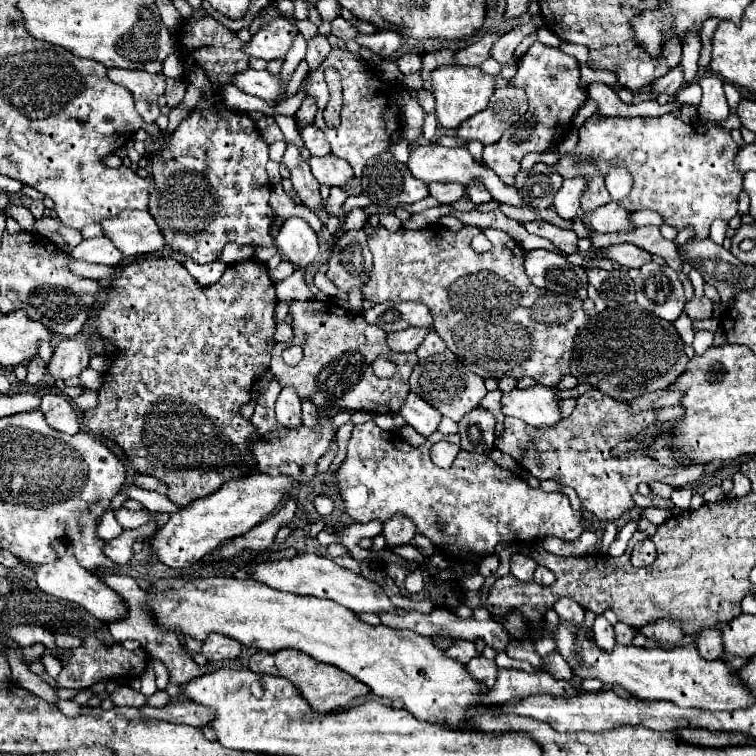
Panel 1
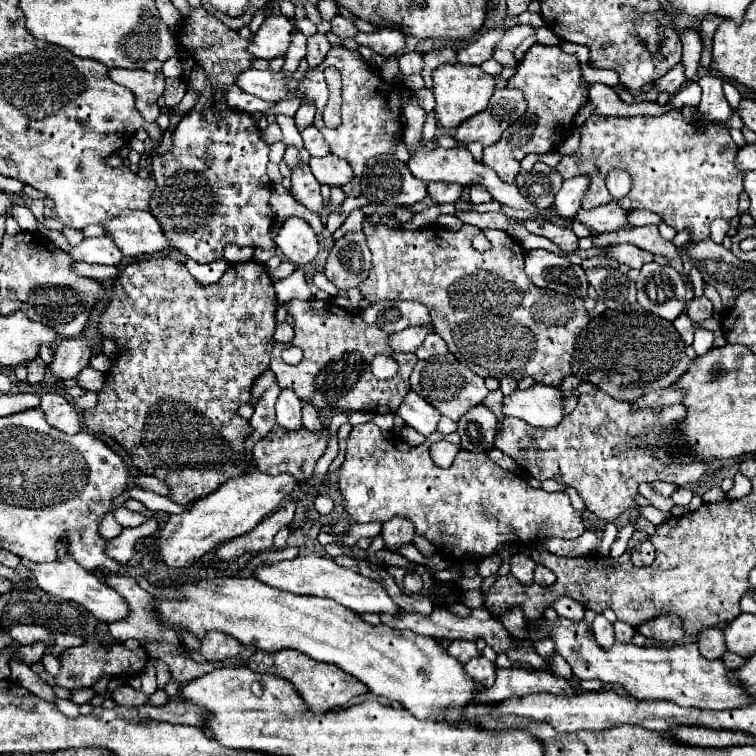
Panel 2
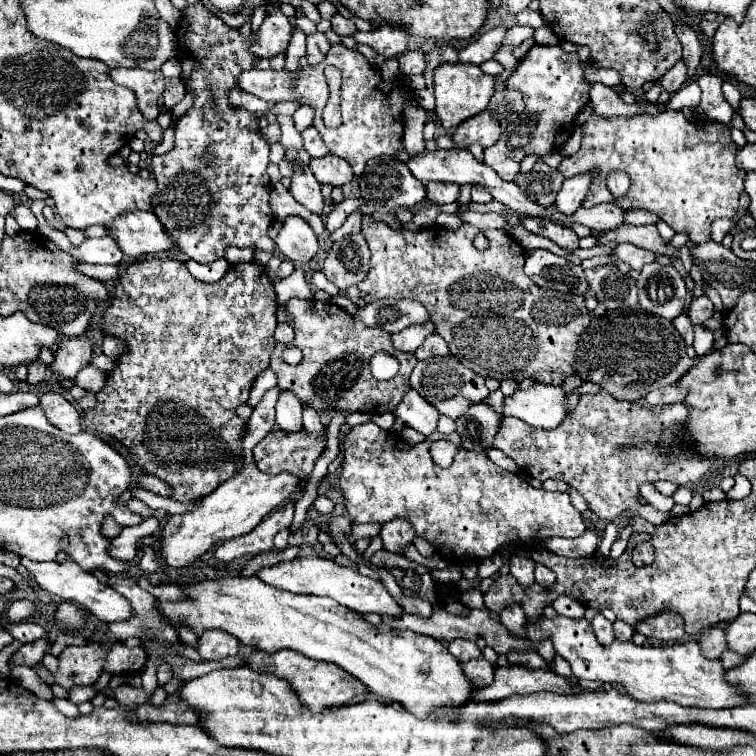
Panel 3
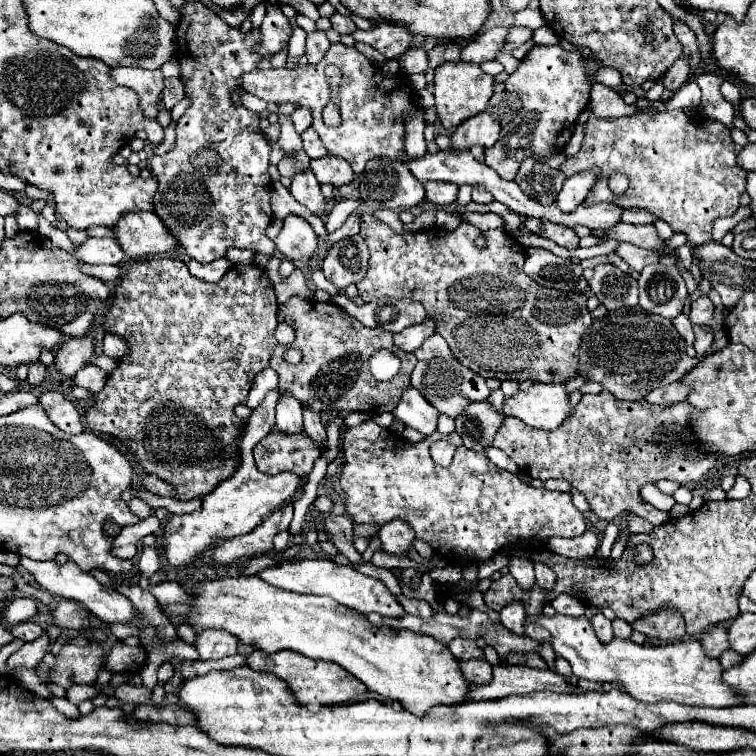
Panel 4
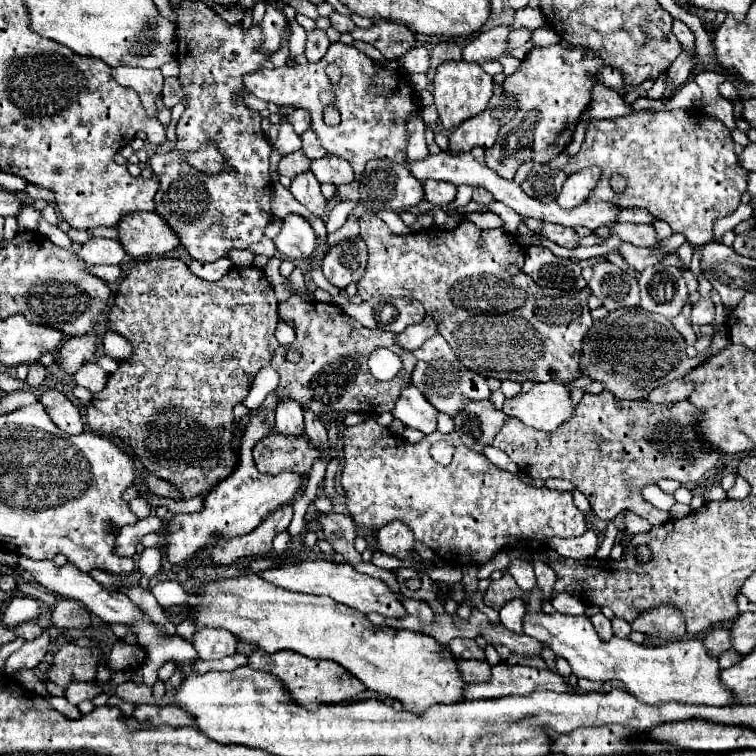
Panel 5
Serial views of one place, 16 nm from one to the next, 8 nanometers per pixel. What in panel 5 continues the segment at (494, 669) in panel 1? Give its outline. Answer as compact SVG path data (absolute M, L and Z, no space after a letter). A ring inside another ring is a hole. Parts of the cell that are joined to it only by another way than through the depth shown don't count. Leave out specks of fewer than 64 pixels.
M458 660L458 668L466 682L488 682L490 664L486 660Z

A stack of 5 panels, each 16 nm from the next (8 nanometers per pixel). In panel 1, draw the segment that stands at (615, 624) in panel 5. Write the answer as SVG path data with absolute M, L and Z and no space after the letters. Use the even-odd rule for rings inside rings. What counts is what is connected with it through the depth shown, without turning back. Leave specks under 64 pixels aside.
M618 622L614 626L614 630L616 630L616 642L618 644L624 644L624 646L630 646L632 644L632 638L636 636L636 630L634 628L628 628L628 624Z

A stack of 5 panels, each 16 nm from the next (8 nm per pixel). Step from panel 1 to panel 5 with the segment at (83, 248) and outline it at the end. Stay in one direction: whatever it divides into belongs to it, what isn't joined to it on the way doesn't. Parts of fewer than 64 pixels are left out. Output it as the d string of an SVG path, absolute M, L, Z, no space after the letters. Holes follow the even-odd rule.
M90 238L76 252L80 260L86 264L120 264L126 256L124 248L120 248L118 240L112 238Z

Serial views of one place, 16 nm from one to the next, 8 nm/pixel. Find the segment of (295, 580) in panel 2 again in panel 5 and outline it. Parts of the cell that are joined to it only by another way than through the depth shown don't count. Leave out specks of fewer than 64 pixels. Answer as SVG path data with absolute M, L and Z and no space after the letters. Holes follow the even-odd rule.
M302 560L302 562L284 564L280 568L268 568L268 570L260 572L260 578L264 578L266 582L270 582L278 588L286 588L286 590L292 590L292 592L330 596L332 600L336 600L336 602L340 602L348 608L354 608L362 614L378 612L386 618L400 618L400 616L408 614L404 610L404 606L400 604L398 596L382 580L360 574L350 564L336 564L336 562L330 562L330 560Z

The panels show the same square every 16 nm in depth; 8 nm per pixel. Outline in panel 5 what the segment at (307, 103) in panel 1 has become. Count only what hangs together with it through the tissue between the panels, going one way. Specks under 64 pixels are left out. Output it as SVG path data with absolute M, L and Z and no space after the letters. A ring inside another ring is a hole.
M294 110L288 116L288 120L292 122L296 134L302 134L302 132L306 132L310 128L310 112L308 110Z

